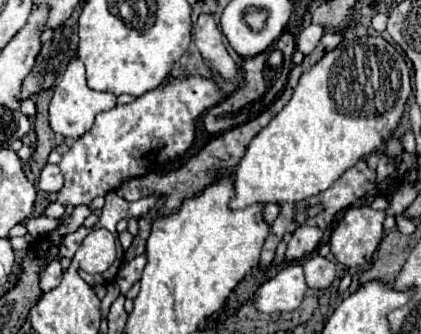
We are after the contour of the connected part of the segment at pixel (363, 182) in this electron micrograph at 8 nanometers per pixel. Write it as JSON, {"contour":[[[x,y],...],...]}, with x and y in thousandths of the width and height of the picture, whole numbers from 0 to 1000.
{"contour":[[[853,479],[853,485],[848,485],[834,509],[824,509],[777,575],[762,575],[762,581],[753,581],[748,593],[715,599],[710,611],[705,611],[705,605],[672,611],[667,641],[658,647],[658,659],[653,659],[648,677],[644,677],[644,701],[639,701],[639,713],[629,719],[620,802],[629,802],[634,790],[644,790],[648,766],[653,766],[653,743],[658,743],[658,731],[672,719],[677,701],[691,701],[696,689],[705,689],[705,677],[762,677],[762,689],[772,689],[772,683],[786,671],[786,659],[796,653],[800,635],[819,629],[829,611],[838,611],[843,599],[853,599],[867,575],[876,575],[876,569],[886,569],[886,563],[891,563],[891,515],[872,503],[867,479]]]}

